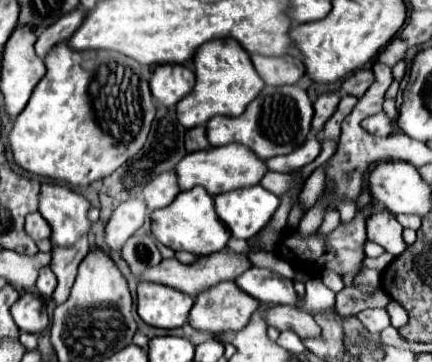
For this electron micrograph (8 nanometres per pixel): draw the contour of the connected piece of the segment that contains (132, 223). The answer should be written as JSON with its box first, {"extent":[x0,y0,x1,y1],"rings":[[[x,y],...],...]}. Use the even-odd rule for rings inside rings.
{"extent":[105,197,147,249],"rings":[[[131,197],[123,201],[111,215],[105,231],[105,241],[111,249],[121,249],[123,243],[143,225],[147,217],[147,207],[141,197]]]}

